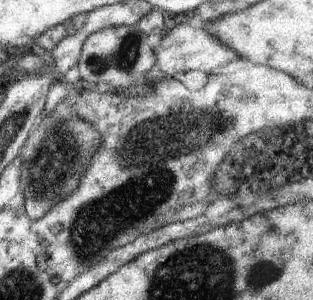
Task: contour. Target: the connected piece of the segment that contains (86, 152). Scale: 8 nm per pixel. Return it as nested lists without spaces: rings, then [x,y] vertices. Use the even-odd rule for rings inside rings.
[[[48,115],[39,120],[27,146],[21,152],[23,158],[23,182],[25,182],[25,206],[31,218],[43,218],[59,202],[67,200],[81,184],[93,154],[101,146],[101,134],[83,118],[73,115],[69,120],[57,122]]]

